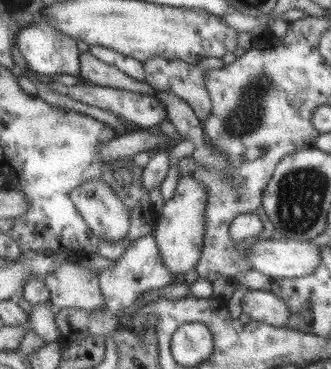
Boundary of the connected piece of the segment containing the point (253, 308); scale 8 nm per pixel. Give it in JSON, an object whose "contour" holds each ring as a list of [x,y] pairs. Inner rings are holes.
{"contour":[[[247,290],[241,297],[240,306],[243,314],[253,320],[271,326],[289,326],[289,307],[269,290]]]}

